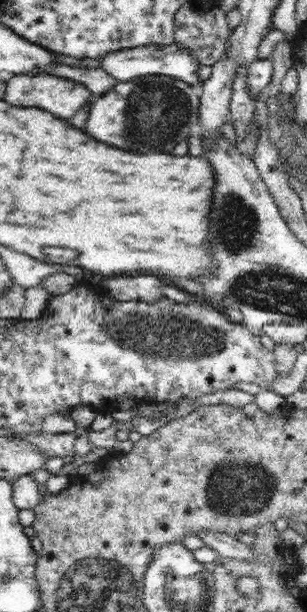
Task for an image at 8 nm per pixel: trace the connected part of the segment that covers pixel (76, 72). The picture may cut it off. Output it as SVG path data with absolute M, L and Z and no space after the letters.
M62 64L57 69L57 74L66 79L72 79L78 83L84 84L91 95L104 95L108 91L112 91L117 86L117 79L114 74L110 73L106 68L77 68L76 66L68 66Z

